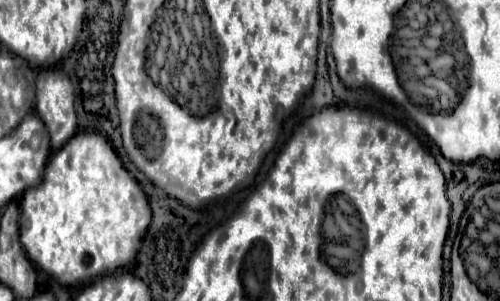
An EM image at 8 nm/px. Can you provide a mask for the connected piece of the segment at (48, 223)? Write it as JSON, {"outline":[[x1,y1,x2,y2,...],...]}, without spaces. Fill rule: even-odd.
{"outline":[[76,133,60,149,52,149,42,181,20,199,20,241,28,257,62,285,84,285,98,275,134,263,140,241,150,225,148,199,136,179,124,169,102,133]]}

